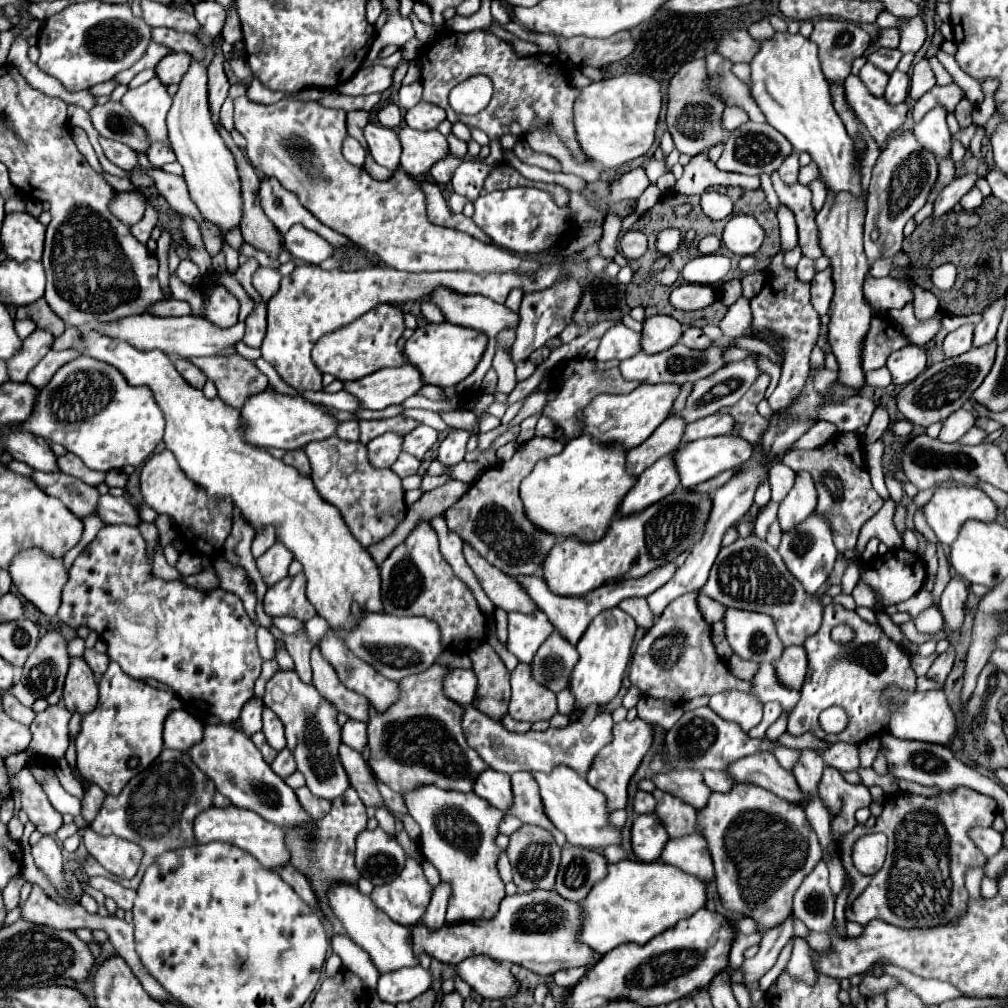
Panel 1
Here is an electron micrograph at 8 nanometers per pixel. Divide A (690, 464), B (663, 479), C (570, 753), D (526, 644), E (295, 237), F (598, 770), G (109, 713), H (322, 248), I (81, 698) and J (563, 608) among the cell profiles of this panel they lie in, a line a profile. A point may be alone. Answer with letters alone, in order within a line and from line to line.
A
B
C
D
E H
F
G
I
J

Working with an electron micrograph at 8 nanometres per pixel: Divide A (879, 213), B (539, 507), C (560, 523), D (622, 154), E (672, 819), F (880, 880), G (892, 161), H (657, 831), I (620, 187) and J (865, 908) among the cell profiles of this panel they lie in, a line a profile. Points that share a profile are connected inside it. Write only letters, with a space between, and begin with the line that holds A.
A G
B C
D
E
F J
H
I

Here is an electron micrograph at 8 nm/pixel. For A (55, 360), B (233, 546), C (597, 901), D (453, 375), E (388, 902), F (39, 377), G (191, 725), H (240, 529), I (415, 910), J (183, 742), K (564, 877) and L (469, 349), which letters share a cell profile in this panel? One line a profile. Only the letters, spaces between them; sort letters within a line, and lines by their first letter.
A F
B H
C
D L
E I
G J
K

